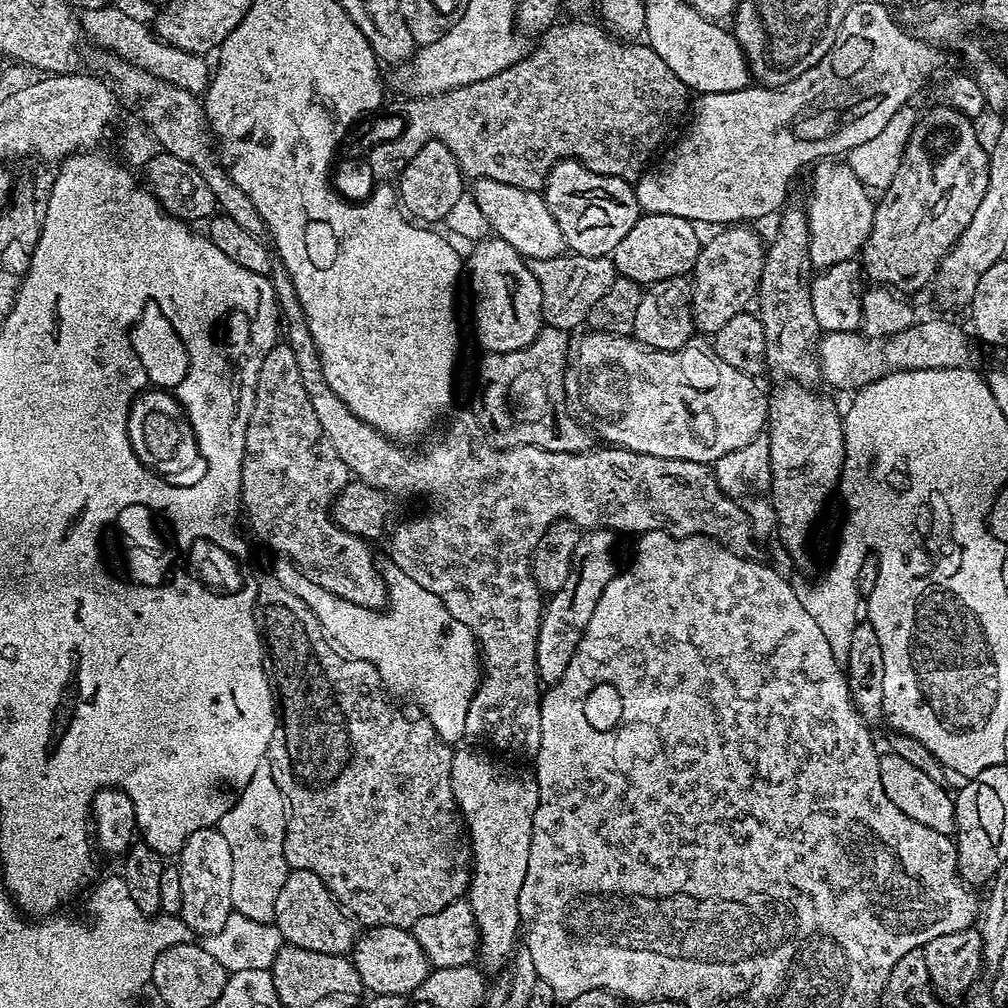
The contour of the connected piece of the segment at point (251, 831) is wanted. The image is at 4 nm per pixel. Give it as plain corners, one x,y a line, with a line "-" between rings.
262,763
258,766
258,770
254,770
250,782
246,782
246,786
239,789
236,803
218,825
218,830
223,833
226,842
230,842
230,854
234,854
234,874
230,878
232,907
243,916
265,922
272,920
278,890
282,890
282,882
286,882
290,871
284,857
284,835
288,829
290,807
288,808
287,802
284,801
284,792
280,789
270,764

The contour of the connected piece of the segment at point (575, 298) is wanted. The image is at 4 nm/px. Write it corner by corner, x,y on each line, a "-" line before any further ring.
565,254
554,258
527,261
530,274
538,282
540,318
552,328
576,328
585,321
590,306
616,283
615,264
607,256

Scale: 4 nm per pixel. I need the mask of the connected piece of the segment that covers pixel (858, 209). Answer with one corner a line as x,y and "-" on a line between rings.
820,162
812,180
812,205
807,205
808,249
812,267
823,270
853,259
864,247
871,232
874,200
869,189
850,170
846,162

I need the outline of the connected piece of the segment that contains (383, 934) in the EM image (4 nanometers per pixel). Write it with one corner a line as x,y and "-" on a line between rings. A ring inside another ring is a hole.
372,926
367,929
368,932
355,941
354,947
350,952
350,959
353,966
358,970
361,985
365,989
369,988
372,996
402,996
407,997
415,993
418,986
427,978
430,971
430,965
422,946
412,937
411,931
398,926
382,926
381,928

